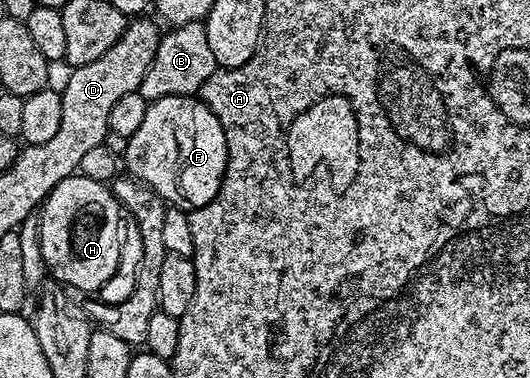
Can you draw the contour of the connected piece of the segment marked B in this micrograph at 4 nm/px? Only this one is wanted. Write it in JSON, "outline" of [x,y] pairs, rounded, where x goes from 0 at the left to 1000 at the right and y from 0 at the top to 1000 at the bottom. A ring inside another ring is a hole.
{"outline":[[[364,56],[353,63],[328,69],[317,79],[294,130],[292,156],[277,196],[270,204],[260,243],[275,267],[296,267],[300,259],[315,259],[323,249],[345,249],[366,254],[413,177],[406,156],[404,135],[391,106],[391,82],[385,58]]]}

